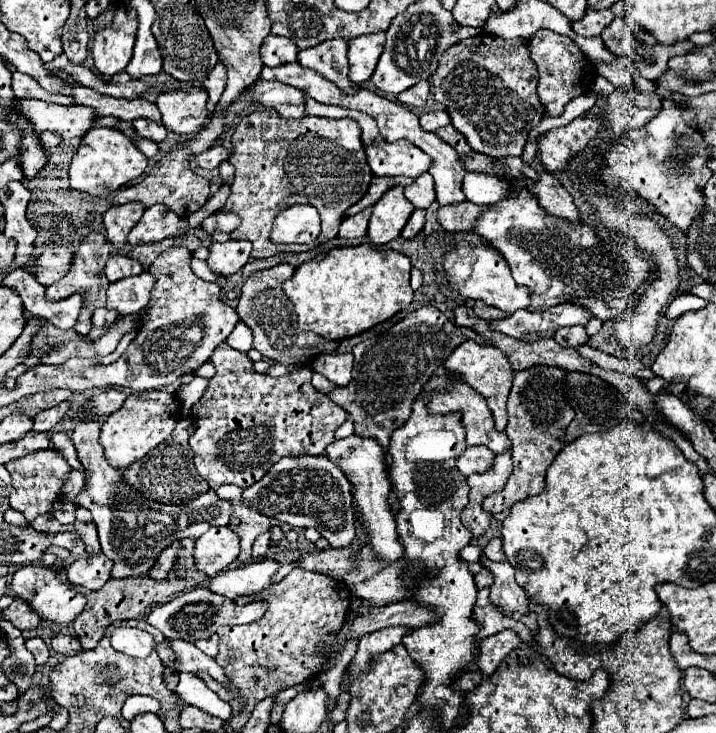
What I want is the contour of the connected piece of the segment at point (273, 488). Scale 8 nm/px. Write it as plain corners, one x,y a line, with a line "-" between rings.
327,456
281,458
259,482
243,490
241,500
267,518
285,522
291,528
317,528
333,548
343,548
355,538
351,484

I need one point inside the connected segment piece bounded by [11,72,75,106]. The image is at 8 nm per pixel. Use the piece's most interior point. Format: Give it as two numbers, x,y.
24,86

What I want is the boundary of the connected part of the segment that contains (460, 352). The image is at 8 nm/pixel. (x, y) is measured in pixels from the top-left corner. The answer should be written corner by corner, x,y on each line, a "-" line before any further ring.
469,340
469,342
463,342
459,348
455,348
455,352
451,352
451,356
445,360
445,366
451,372
463,374
467,384
485,396
489,410
493,412
493,418
495,418
495,428
505,430
505,426
507,426
505,402
507,402
511,382
513,382
513,370
511,370
507,356
503,356
503,352
499,352
499,348
495,348
495,346
481,346
473,340

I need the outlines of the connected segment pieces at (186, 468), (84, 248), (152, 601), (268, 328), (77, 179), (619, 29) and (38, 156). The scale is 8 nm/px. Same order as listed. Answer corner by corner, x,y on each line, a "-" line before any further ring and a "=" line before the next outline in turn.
179,418
175,430
169,434
167,440
163,440
155,450
151,450
143,460
131,464
125,472
123,478
125,482
133,488
143,492
145,498
163,502
163,504
185,504
209,490
209,484
195,472
193,466
193,450
189,448
187,440
195,432
195,422
193,418
=
89,232
87,236
83,236
83,240
79,242
77,246
77,252
71,260
71,268
67,272
67,276
63,276
59,282
47,286
47,298
49,300
63,300
75,292
79,292
83,296
83,308
81,308
81,314
79,314
79,320
75,324
75,330
81,334
81,336
87,336
89,330
91,330
91,314
95,308
101,308
105,306
105,290
109,286
109,280
103,276
103,266
105,262
111,258
111,244
109,240
101,234
101,232
=
185,538
185,540
181,540
181,544
183,544
183,550
179,552
179,558
177,558
173,570
161,582
155,582
149,576
139,576
139,578
111,578
111,580
107,580
107,584
103,588
99,588
99,590
87,590
87,588
79,588
79,586
71,584
67,580
65,570
59,572
59,578
63,580
63,584
67,584
69,588
75,588
77,592
83,592
87,596
85,610
73,620
73,630
79,636
83,648
95,648
97,642
103,638
103,634
105,634
105,630
107,630
109,624
113,624
117,620
145,618
147,612
151,612
155,606
167,602
177,592
187,592
187,590
191,590
195,586
201,586
203,582
209,580
207,576
203,576
201,572
195,570
195,564
193,564
193,546
195,546
195,540
193,538
=
277,264
267,270
253,272
243,288
241,296
237,300
237,314
241,322
245,322
251,332
253,332
253,348
263,354
263,358
277,360
281,364
291,364
291,362
309,362
315,356
323,352
333,352
337,350
339,342
325,340
313,332
303,332
297,328
297,316
293,310
291,300
285,296
281,284
293,276
295,268
291,264
=
91,128
73,160
69,166
69,180
71,180
71,188
79,190
79,192
87,192
91,196
103,196
103,194
111,194
115,190
119,190
121,186
125,186
127,182
139,178
147,168
147,158
145,154
119,130
115,128
=
625,2
615,4
611,10
613,10
613,14
615,14
615,18
613,18
613,22
611,22
611,24
603,30
603,34
601,34
601,38
603,38
605,46
607,46
607,50
613,52
615,56
627,56
629,60
633,60
635,68
637,68
637,70
641,72
641,76
647,78
647,80
653,80
653,82
659,80
659,76
663,74
663,70
667,70
669,58
673,58
673,56
677,56
677,54
687,54
687,52
691,52
691,50
695,48
695,44
693,44
691,40
677,42
677,44
673,44
673,46
659,44
653,36
649,36
639,24
635,24
635,22
629,18
629,14
627,14
627,10
625,10
=
11,116
11,122
17,122
17,126
25,130
23,140
21,140
21,150
19,150
19,162
23,166
25,178
33,178
41,170
41,166
45,166
45,162
47,162
45,152
41,150
37,134
33,134
33,130
29,128
29,124
23,118

